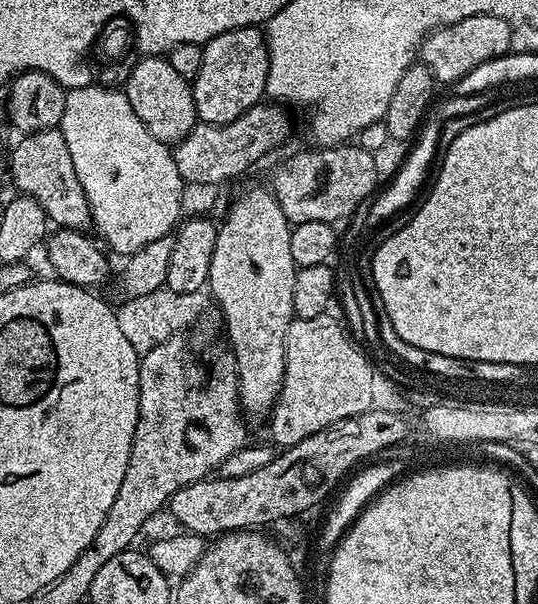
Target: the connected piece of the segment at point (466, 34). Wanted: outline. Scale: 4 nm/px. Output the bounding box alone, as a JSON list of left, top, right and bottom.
[419,16,514,84]

